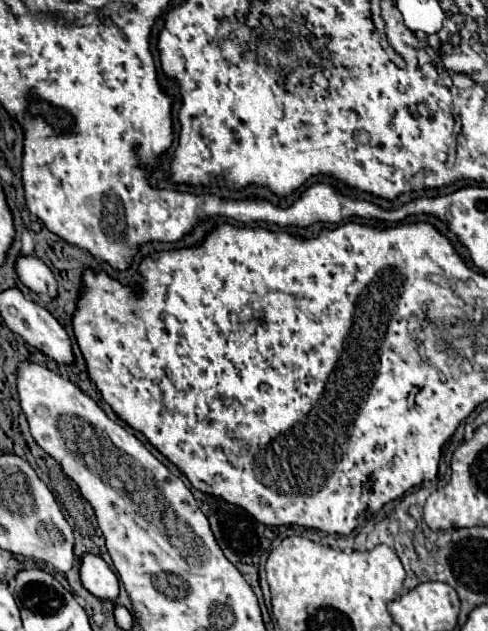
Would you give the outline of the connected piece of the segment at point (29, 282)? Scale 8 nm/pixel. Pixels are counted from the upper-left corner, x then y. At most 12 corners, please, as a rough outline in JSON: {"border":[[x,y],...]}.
{"border":[[21,255],[17,275],[33,293],[57,299],[57,281],[37,257]]}

